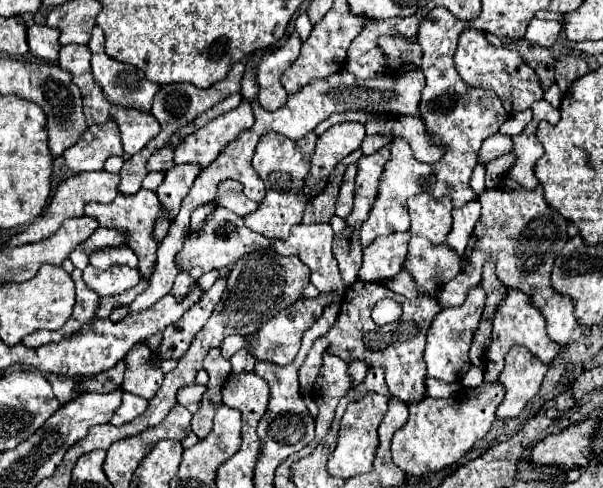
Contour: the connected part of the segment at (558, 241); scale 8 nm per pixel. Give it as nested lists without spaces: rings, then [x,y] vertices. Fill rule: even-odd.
[[[542,188],[534,190],[514,190],[514,192],[500,192],[500,190],[486,190],[480,198],[482,216],[476,222],[472,238],[466,246],[462,258],[462,270],[456,278],[446,282],[438,292],[438,304],[442,308],[462,306],[468,298],[470,288],[478,286],[482,268],[488,258],[496,262],[496,276],[498,280],[510,288],[520,290],[530,296],[530,302],[542,312],[546,318],[546,332],[548,338],[560,346],[566,346],[574,334],[576,318],[572,314],[574,302],[570,296],[562,296],[552,290],[550,286],[550,270],[552,264],[568,238],[568,222],[544,200]]]

